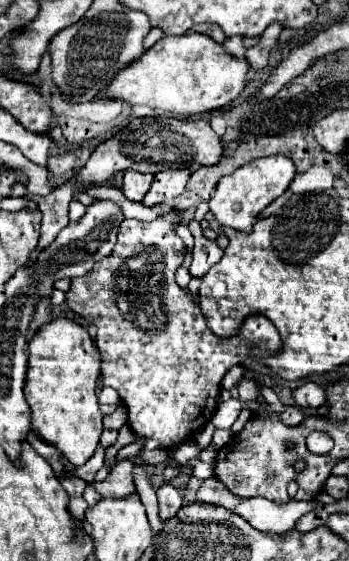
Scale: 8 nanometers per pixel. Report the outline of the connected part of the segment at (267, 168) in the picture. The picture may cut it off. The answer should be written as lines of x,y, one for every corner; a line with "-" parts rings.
263,157
237,169
229,177
221,177
215,195
209,199
209,211
221,225
233,227
243,233
251,233
257,215
279,195
283,195
295,177
295,165
287,157

